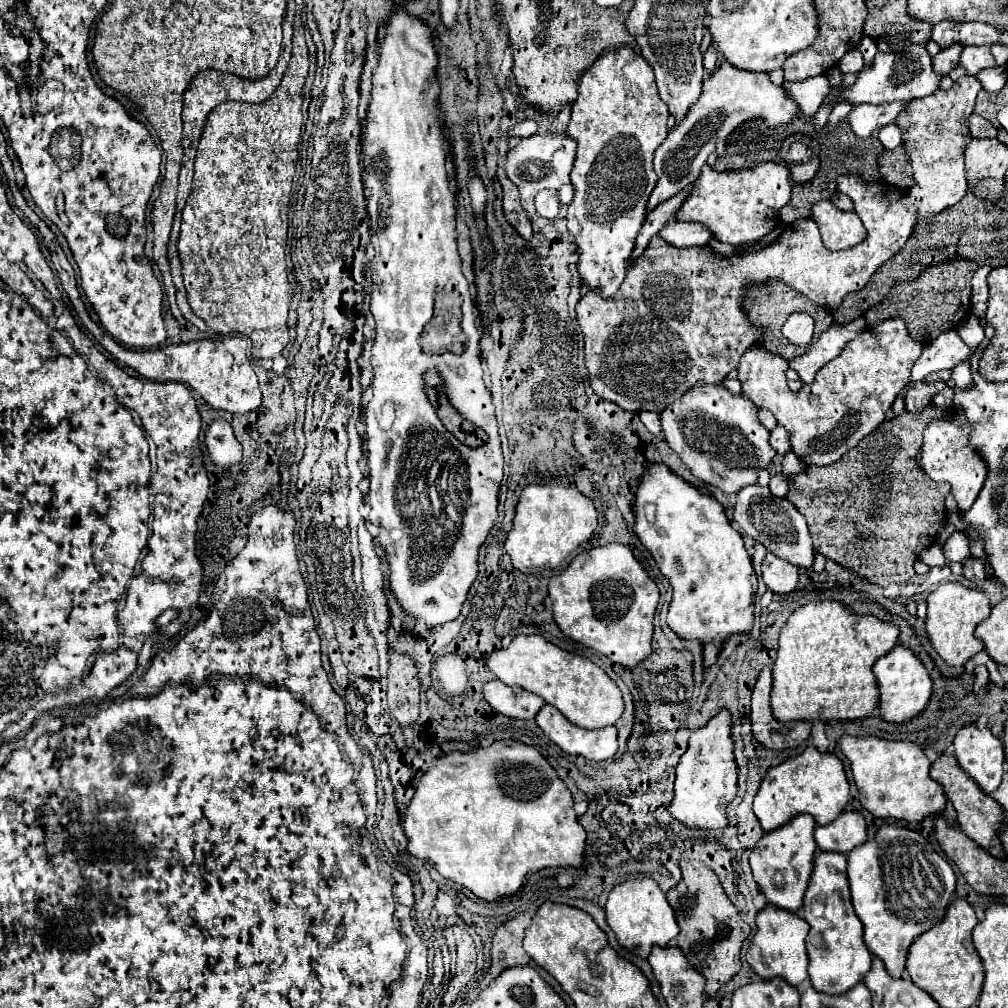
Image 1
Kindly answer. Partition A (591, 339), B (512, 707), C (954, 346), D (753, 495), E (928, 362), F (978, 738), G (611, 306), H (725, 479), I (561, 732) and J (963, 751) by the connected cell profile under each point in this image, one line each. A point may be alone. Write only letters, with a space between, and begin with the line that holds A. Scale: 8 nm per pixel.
A G
B
C E
D
F J
H
I

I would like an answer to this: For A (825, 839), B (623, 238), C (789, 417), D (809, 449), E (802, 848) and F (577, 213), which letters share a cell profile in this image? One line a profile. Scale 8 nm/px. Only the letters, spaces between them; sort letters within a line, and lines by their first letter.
A
B F
C D
E

